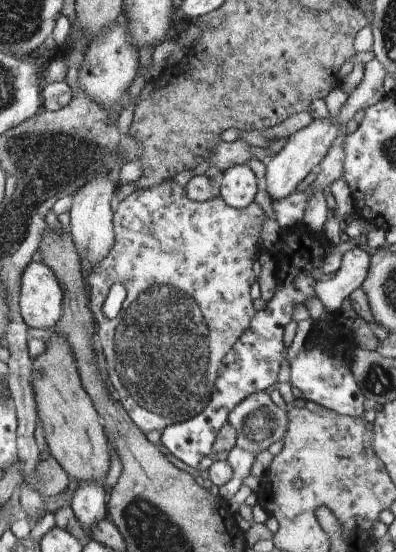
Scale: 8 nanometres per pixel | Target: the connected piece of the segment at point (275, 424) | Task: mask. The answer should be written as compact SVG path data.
M265 391L251 394L230 415L238 433L237 445L256 454L265 452L269 445L284 439L290 425L288 412L275 405Z

